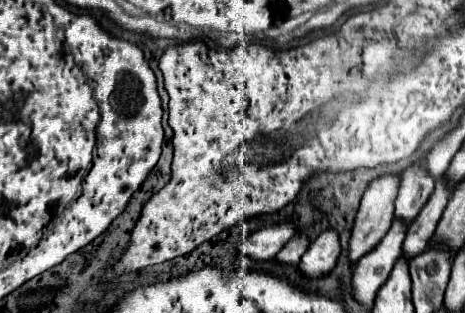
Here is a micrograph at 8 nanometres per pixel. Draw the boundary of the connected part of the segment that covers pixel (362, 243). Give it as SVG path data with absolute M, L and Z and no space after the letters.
M394 173L382 175L378 181L372 181L372 185L366 187L350 239L350 259L354 263L374 249L374 245L378 245L378 241L390 229L394 219L394 197L398 197L398 189L400 177Z

